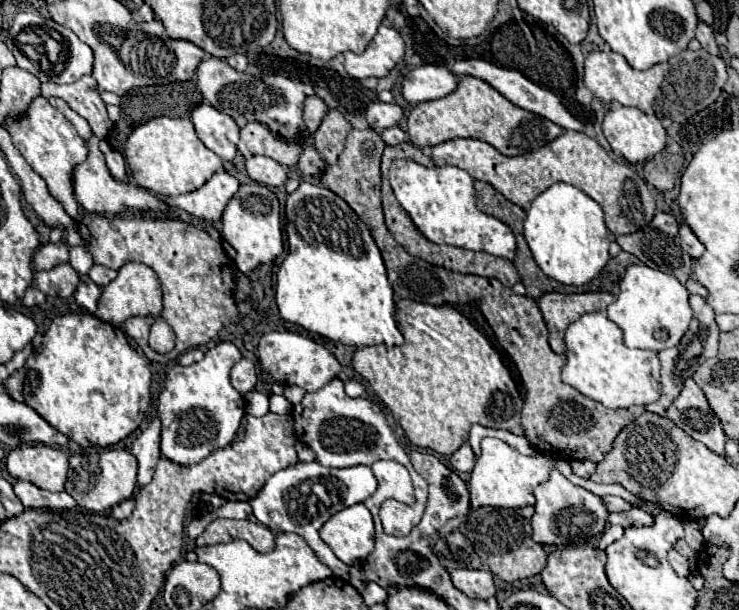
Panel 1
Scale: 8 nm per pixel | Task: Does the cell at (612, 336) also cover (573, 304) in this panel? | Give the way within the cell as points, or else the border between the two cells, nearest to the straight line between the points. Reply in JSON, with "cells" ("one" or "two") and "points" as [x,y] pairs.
{"cells":"two","points":[[565,355],[564,336],[567,327],[587,313],[605,313]]}

